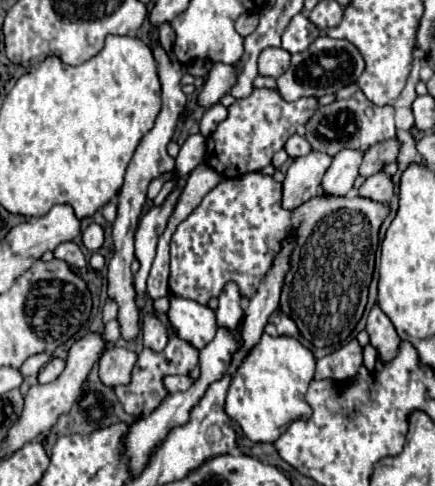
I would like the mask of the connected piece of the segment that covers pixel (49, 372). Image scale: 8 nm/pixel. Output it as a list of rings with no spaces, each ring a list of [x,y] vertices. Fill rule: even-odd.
[[[53,358],[47,366],[41,368],[41,372],[39,372],[39,384],[49,384],[49,382],[57,380],[59,374],[63,372],[63,368],[65,368],[65,362],[61,358]]]

